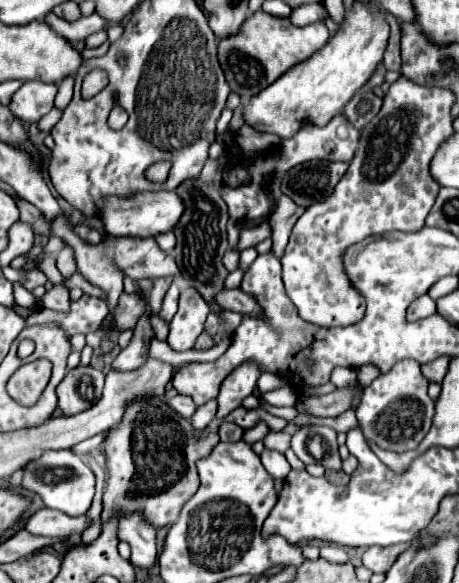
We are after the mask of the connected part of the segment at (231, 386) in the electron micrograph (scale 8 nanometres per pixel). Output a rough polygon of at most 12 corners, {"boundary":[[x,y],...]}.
{"boundary":[[242,363],[222,383],[218,415],[252,395],[262,369]]}

